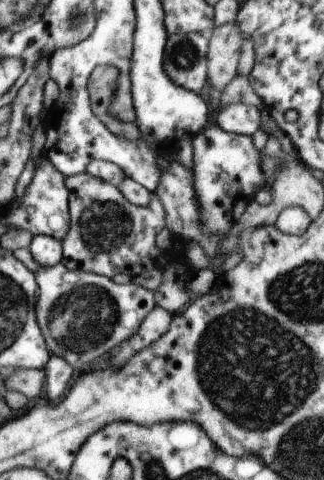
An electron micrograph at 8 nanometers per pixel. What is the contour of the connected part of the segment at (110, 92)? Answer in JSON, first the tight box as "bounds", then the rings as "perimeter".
{"bounds":[88,67,140,141],"perimeter":[[[96,67],[92,71],[88,81],[90,109],[110,133],[118,135],[124,141],[136,141],[140,137],[136,123],[124,123],[110,113],[110,105],[118,91],[118,75],[118,67]]]}

